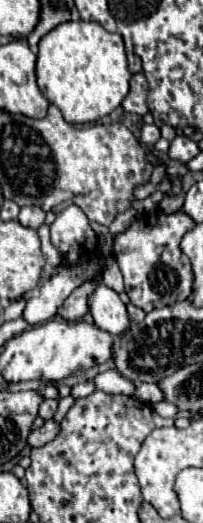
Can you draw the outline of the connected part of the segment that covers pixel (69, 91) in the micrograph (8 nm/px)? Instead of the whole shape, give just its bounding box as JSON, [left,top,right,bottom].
[38,22,130,124]

